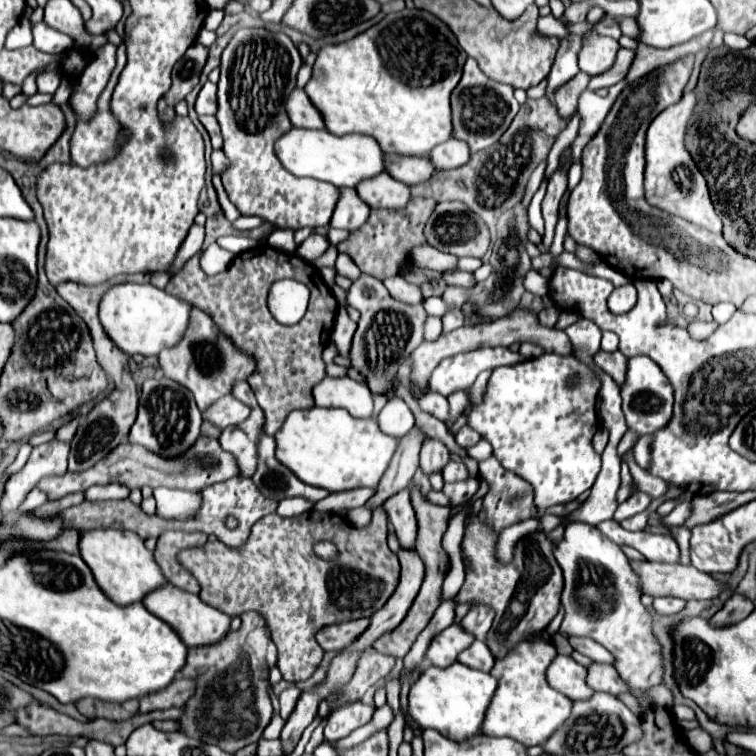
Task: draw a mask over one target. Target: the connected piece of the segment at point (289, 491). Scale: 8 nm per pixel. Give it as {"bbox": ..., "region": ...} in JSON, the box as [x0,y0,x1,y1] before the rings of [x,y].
{"bbox":[252,435,328,503],"region":[[[268,435],[260,437],[258,443],[258,469],[252,477],[252,481],[256,483],[256,487],[260,489],[260,493],[268,499],[274,501],[282,501],[286,497],[304,497],[312,503],[324,499],[328,495],[328,491],[320,489],[320,487],[312,487],[302,483],[300,479],[296,479],[296,475],[292,471],[288,471],[282,463],[276,461],[274,457],[274,439]]]}

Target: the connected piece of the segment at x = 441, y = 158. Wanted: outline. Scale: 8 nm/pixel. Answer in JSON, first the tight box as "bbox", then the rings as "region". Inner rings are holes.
{"bbox":[428,139,470,171],"region":[[[448,139],[448,143],[436,145],[430,151],[428,159],[438,171],[442,171],[442,169],[456,169],[456,167],[464,165],[470,159],[470,149],[468,149],[468,145],[464,141]]]}

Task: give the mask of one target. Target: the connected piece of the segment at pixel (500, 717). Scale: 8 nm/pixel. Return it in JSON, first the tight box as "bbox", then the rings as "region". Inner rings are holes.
{"bbox":[482,641,572,747],"region":[[[522,641],[504,659],[494,663],[490,675],[496,677],[498,687],[496,687],[496,695],[492,697],[492,703],[488,705],[486,717],[484,717],[484,725],[482,725],[484,735],[510,737],[510,739],[516,739],[518,743],[524,743],[526,747],[544,745],[546,739],[568,719],[570,709],[572,709],[572,701],[546,683],[546,669],[554,657],[556,657],[556,649],[548,641]]]}

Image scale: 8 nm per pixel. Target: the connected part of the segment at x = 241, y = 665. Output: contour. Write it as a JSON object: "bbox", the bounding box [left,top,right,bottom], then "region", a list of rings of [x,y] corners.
{"bbox":[178,611,278,753],"region":[[[254,611],[244,613],[238,635],[240,641],[220,641],[214,643],[212,647],[196,647],[196,649],[190,647],[184,671],[180,671],[182,677],[196,679],[196,691],[184,705],[184,715],[178,719],[178,727],[180,727],[178,731],[184,735],[192,735],[202,743],[216,743],[216,747],[228,753],[236,753],[238,749],[256,743],[262,737],[262,731],[266,729],[274,713],[270,693],[268,693],[268,675],[270,675],[268,671],[276,665],[278,653],[274,643],[270,641],[270,633],[266,629],[264,619]]]}

